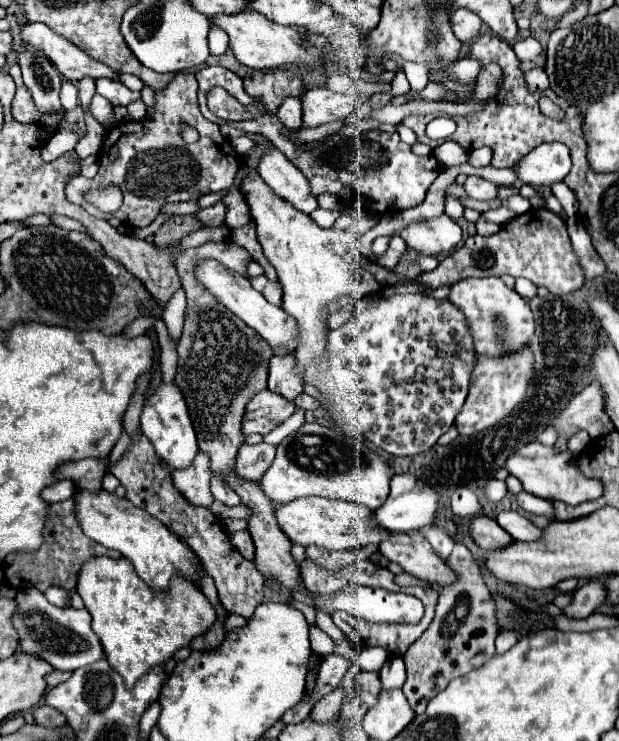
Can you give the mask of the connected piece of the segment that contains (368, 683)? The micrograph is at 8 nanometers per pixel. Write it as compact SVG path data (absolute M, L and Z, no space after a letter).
M360 672L358 676L362 676L364 674L364 682L362 682L362 686L368 690L368 692L372 692L374 696L380 692L380 674L378 672Z

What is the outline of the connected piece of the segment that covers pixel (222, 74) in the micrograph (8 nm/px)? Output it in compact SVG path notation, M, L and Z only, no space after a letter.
M206 66L206 68L202 68L202 70L196 72L196 78L198 78L198 84L200 84L200 86L198 86L200 112L202 112L210 122L214 122L214 124L222 124L222 122L226 122L226 120L214 116L214 114L208 110L208 106L206 106L206 90L210 90L212 86L222 86L224 90L228 90L228 92L230 92L240 104L244 104L244 106L248 106L248 102L252 104L250 96L246 96L246 92L244 92L244 88L242 88L242 80L240 80L234 72L222 68L222 66Z

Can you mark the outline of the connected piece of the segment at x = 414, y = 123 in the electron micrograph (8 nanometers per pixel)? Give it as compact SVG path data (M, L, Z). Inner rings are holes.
M428 114L428 116L408 116L408 118L402 120L402 124L416 132L418 142L428 144L430 148L436 148L436 146L440 146L440 140L430 140L430 138L426 136L426 132L424 132L424 130L426 130L426 124L428 124L432 118L436 118L436 114Z

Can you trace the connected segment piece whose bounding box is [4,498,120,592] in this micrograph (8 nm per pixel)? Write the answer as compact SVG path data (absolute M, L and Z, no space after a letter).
M70 498L70 500L64 500L64 502L58 502L58 504L50 506L42 546L34 552L14 552L14 554L6 556L4 574L6 574L8 584L16 590L36 588L40 592L46 592L50 586L60 586L60 588L70 592L76 586L80 564L84 564L88 558L96 558L96 556L120 558L120 552L104 548L102 544L90 540L78 528L78 522L76 522L76 516L74 516L74 502Z

